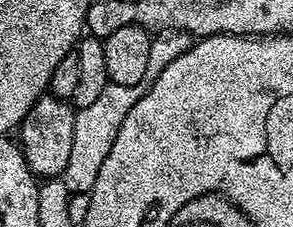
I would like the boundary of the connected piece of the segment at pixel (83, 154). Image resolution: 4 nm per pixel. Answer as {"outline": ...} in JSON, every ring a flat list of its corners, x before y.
{"outline":[[108,83,102,89,102,97,91,105,79,108,74,121,74,141,70,148,70,161,66,161,66,169,62,176,66,189,73,196,87,196,92,190,94,181,98,181,98,169,106,162,106,156,118,137,118,129,122,129,122,121,126,121,126,113,138,105,146,90,144,83,138,85,118,85]]}

